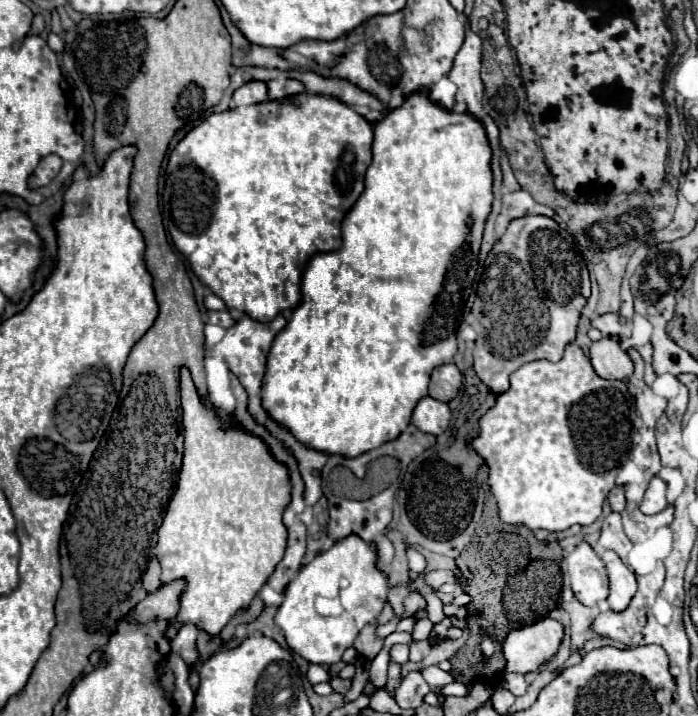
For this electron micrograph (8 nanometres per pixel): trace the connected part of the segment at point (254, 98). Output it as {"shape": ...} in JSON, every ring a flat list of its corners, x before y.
{"shape":[[249,81,233,93,235,107,255,105,255,103,263,103,263,101,267,101,267,85,261,81]]}

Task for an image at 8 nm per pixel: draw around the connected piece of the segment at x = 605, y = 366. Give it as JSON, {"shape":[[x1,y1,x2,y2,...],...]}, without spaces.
{"shape":[[603,337,591,345,591,365,603,379,629,379,633,361,613,337]]}

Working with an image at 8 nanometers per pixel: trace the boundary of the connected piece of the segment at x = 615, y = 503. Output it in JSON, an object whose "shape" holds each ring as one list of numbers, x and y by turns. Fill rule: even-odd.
{"shape":[[613,487,611,493,609,493,609,503,611,503,611,509,621,513,625,509,625,495,623,495,623,487]]}

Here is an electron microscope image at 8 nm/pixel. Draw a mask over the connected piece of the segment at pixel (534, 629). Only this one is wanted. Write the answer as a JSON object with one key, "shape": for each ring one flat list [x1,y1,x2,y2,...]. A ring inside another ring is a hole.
{"shape":[[541,619,539,623,511,631,503,641,503,655,507,659,503,673,537,671,549,661,563,639,563,625,555,619]]}

